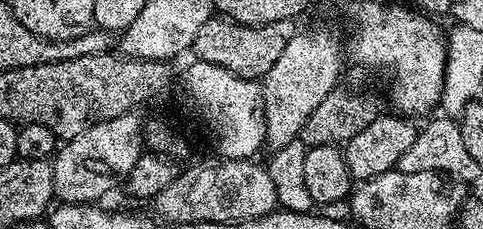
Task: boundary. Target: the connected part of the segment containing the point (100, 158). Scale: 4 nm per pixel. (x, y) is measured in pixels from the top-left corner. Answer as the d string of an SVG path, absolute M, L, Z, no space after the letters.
M139 113L123 114L114 120L102 120L102 124L94 124L86 128L78 136L67 139L57 149L51 159L52 171L54 172L54 195L64 204L96 204L104 198L116 185L123 183L138 164L141 154L146 150L146 126L140 123Z

